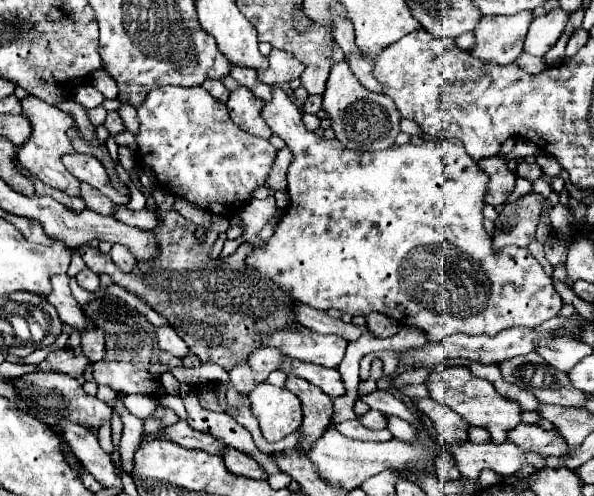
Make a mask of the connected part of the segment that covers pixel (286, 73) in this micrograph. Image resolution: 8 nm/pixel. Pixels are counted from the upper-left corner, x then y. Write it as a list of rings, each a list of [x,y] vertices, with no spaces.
[[[274,49],[270,55],[270,67],[266,71],[258,71],[258,79],[266,85],[282,85],[288,83],[304,71],[304,63],[300,63],[292,53]]]

